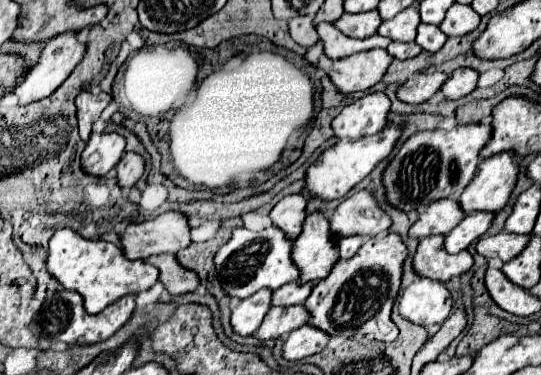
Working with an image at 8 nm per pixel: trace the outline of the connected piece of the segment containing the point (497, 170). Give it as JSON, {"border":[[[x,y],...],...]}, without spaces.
{"border":[[[502,152],[500,156],[480,160],[472,182],[458,196],[460,208],[464,214],[500,212],[514,190],[516,176],[518,160],[512,156],[512,152]]]}

